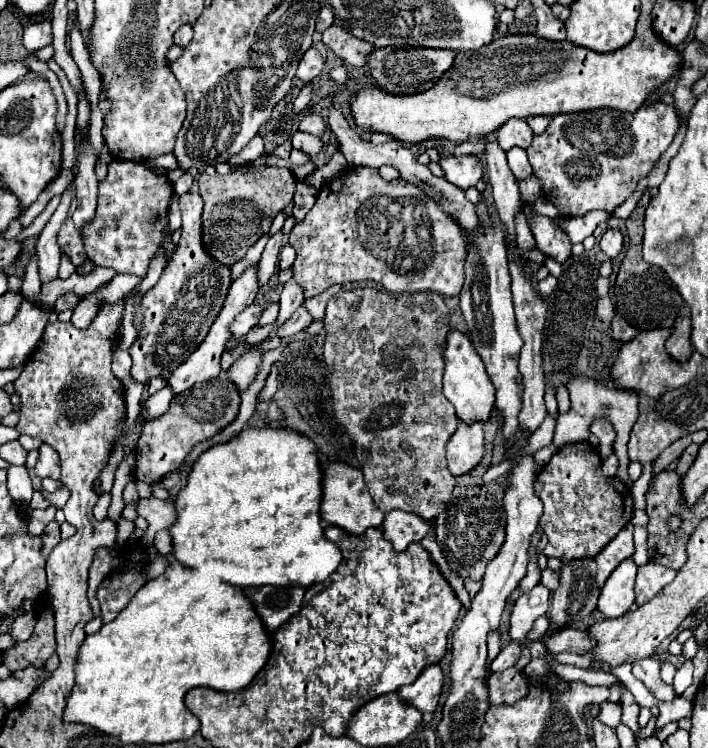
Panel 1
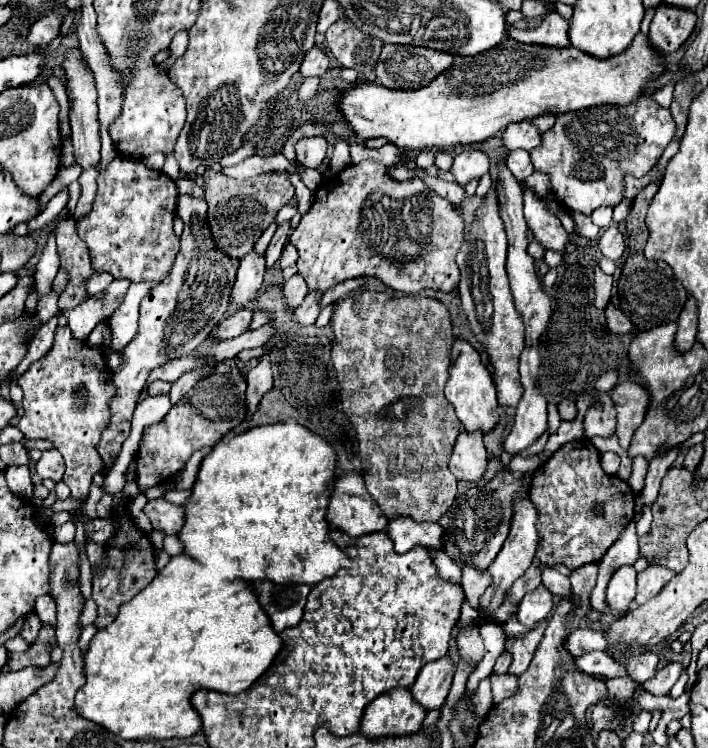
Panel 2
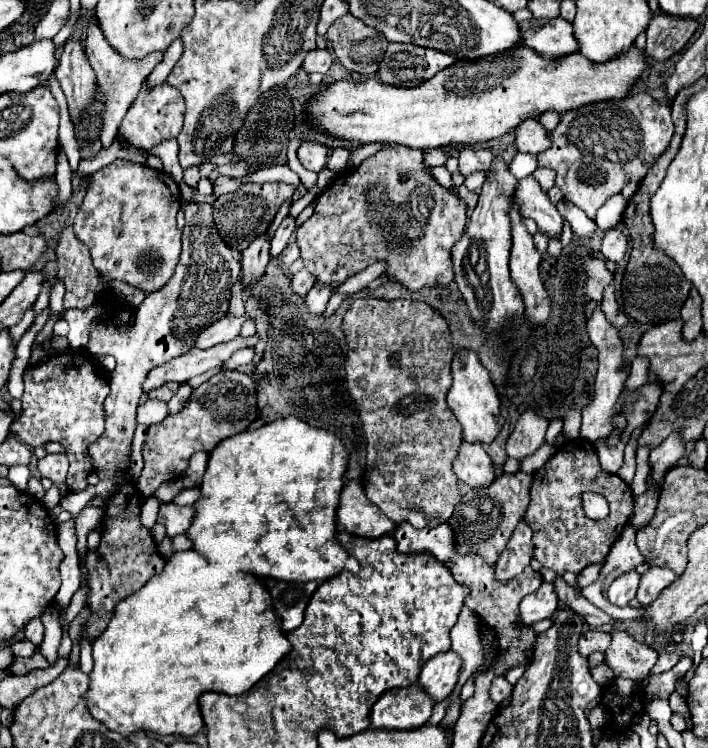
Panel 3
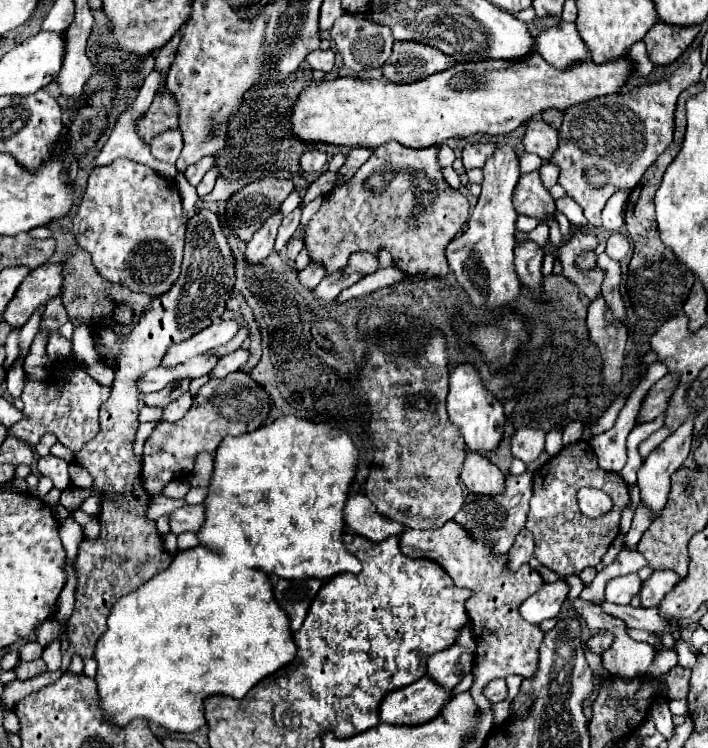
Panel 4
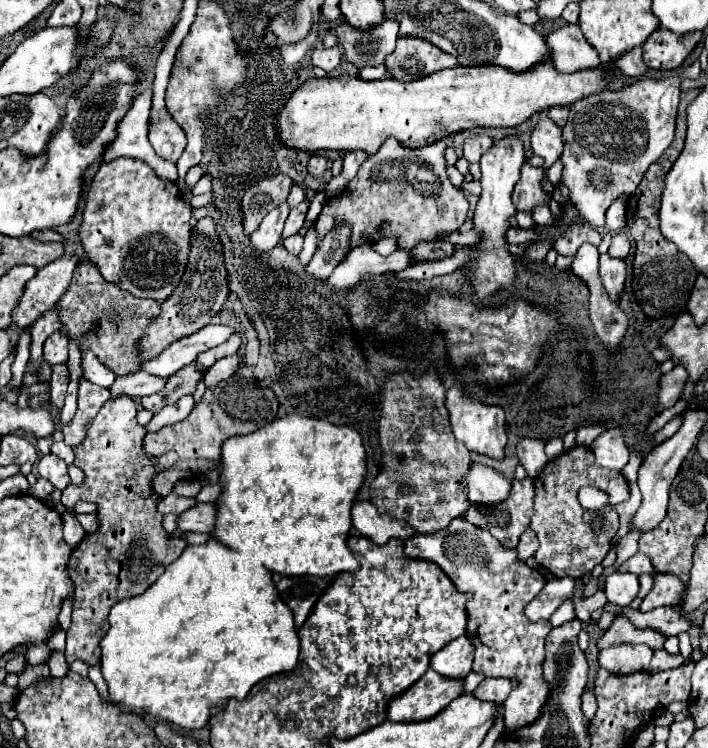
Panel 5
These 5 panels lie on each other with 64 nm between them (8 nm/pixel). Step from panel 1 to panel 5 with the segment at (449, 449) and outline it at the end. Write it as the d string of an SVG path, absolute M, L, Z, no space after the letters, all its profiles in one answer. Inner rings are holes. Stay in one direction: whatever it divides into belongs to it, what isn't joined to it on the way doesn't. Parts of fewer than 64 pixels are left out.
M472 462L466 474L468 498L472 502L494 504L510 494L510 480L506 480L498 470L484 466L482 462Z

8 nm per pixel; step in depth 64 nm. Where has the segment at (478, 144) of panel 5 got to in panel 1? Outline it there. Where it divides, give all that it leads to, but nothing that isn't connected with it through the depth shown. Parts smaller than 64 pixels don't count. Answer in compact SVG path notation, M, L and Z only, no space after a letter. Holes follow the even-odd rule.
M442 156L440 168L444 170L444 178L462 190L476 186L484 174L484 166L476 156Z

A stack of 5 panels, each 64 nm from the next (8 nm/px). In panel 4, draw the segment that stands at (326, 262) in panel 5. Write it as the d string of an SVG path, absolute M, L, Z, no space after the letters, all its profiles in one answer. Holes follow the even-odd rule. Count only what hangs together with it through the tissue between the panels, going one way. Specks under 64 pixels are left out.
M308 264L304 270L298 272L298 282L304 288L316 288L316 284L324 278L324 268L320 268L318 264Z

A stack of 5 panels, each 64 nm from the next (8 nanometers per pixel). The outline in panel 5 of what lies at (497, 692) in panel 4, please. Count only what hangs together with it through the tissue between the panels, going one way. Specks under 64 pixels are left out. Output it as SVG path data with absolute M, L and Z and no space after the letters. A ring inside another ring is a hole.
M484 678L480 686L476 688L476 698L494 702L494 704L504 704L508 694L512 692L512 684L506 678Z

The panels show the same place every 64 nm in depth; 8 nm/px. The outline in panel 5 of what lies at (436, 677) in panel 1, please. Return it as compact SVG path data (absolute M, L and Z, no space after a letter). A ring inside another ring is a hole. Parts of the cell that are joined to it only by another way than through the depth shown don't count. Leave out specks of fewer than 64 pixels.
M460 636L452 640L444 650L436 652L430 660L430 668L440 672L446 678L462 680L472 672L472 652L474 644L468 636Z

